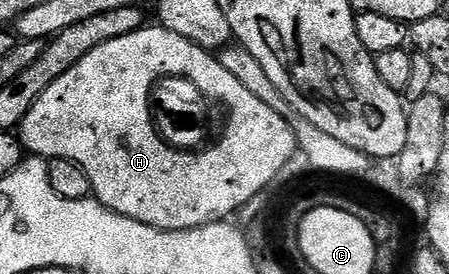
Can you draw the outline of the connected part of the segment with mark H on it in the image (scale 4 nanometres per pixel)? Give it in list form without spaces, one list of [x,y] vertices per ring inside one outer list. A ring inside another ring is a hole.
[[[144,27],[129,35],[121,35],[121,39],[109,39],[109,43],[101,43],[89,51],[85,59],[65,71],[65,75],[54,81],[39,96],[37,103],[33,103],[21,126],[21,140],[28,154],[78,163],[81,171],[89,175],[94,200],[107,209],[155,229],[198,229],[201,225],[222,222],[230,218],[227,217],[230,213],[231,216],[238,214],[242,205],[256,200],[263,193],[264,182],[279,169],[284,157],[296,156],[295,131],[288,118],[261,103],[253,91],[245,91],[241,82],[221,67],[212,50],[203,49],[168,29],[154,28]],[[158,73],[187,73],[187,77],[199,81],[207,93],[222,98],[230,122],[227,140],[202,156],[179,156],[160,145],[151,125],[147,125],[147,85],[151,85],[151,77]]]

